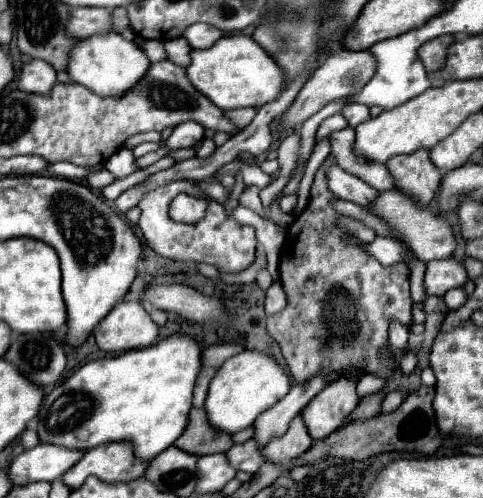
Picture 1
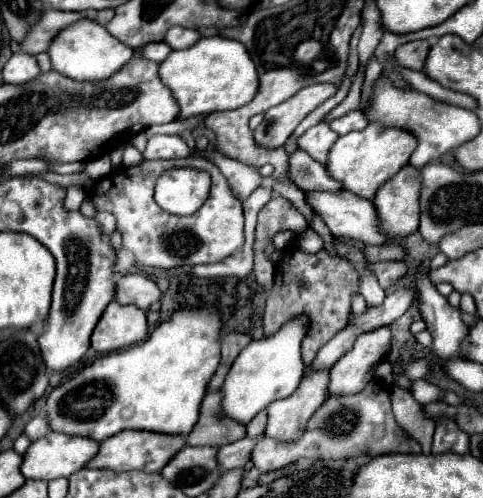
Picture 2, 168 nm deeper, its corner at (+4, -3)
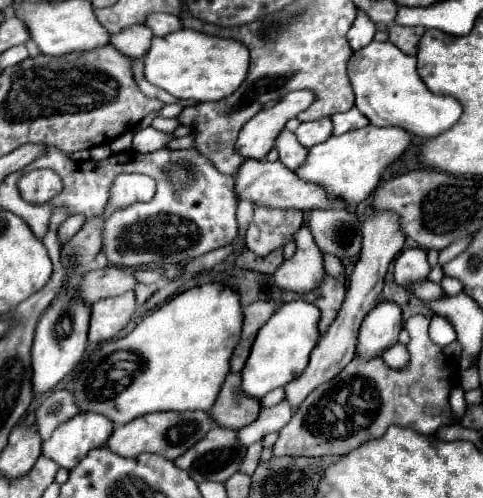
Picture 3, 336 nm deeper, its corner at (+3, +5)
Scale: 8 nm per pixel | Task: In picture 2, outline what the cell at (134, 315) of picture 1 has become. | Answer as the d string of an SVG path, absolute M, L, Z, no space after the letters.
M111 302L99 324L95 326L93 330L93 336L91 336L91 348L97 350L97 352L113 352L113 350L119 350L119 348L127 348L131 344L137 344L141 340L145 340L147 336L147 316L145 316L145 310L129 304L129 306L121 306L121 304L115 304Z

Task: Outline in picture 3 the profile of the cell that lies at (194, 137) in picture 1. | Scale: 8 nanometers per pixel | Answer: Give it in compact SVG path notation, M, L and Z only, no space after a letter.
M152 126L148 128L140 128L136 134L134 134L134 144L132 148L136 152L156 152L156 150L162 150L168 146L168 142L174 140L172 134L164 134Z

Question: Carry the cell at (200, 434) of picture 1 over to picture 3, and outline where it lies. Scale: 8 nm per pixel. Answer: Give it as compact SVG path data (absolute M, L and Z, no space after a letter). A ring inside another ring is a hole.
M228 374L210 410L212 420L216 420L216 426L240 430L252 424L258 418L258 412L260 412L260 402L250 398L248 404L248 396L240 390L240 374ZM248 408L250 408L250 416L248 416Z

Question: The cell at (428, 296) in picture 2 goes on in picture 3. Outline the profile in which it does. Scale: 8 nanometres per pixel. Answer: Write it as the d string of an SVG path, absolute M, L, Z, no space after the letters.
M424 248L404 250L394 262L394 280L402 288L412 286L414 282L428 280L428 274L430 274L430 264Z

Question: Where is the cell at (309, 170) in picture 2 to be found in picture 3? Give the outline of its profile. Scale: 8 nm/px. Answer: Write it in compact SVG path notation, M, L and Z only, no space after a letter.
M282 130L282 134L276 138L276 148L280 152L280 162L290 170L300 168L308 154L308 150L296 140L296 134L288 130Z

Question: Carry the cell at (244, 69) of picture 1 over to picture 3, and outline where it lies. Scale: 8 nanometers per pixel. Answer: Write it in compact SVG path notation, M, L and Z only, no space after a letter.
M178 30L164 38L154 38L152 48L144 56L146 80L158 88L164 88L180 100L216 102L228 98L248 76L250 52L232 38L210 36L198 30Z

